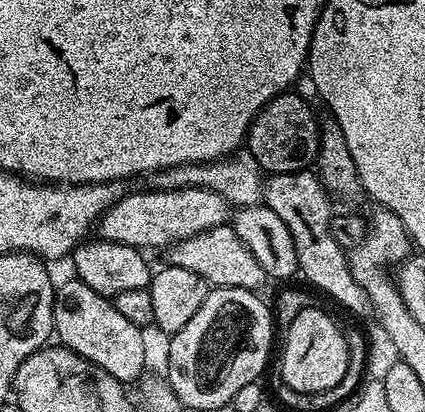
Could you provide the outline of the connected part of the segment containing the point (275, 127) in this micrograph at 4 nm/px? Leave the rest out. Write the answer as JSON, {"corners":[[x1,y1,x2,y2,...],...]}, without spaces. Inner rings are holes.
{"corners":[[294,91,276,95,256,115,248,127,245,148,254,157,261,172,281,175,307,170,319,155,320,123,311,109,309,100]]}

